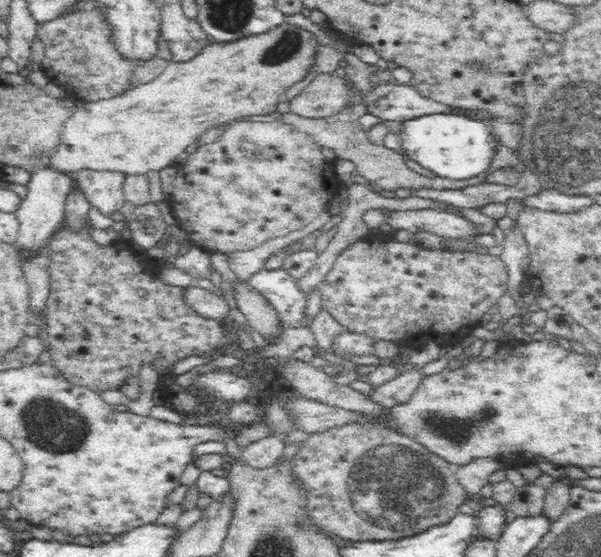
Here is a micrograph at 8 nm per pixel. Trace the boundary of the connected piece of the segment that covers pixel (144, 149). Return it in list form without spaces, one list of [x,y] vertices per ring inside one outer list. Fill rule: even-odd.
[[[282,23],[258,38],[242,38],[232,44],[209,43],[198,56],[188,62],[168,62],[164,71],[151,82],[134,86],[113,98],[83,102],[63,125],[58,146],[54,146],[54,150],[46,150],[46,154],[40,156],[42,162],[34,162],[34,172],[54,170],[54,173],[64,174],[74,181],[76,174],[82,170],[118,172],[124,178],[136,174],[144,176],[150,170],[164,170],[167,166],[174,165],[177,157],[190,151],[210,126],[220,128],[240,116],[274,112],[278,96],[284,92],[282,88],[289,88],[303,80],[310,67],[314,67],[315,46],[318,44],[314,34],[290,23]]]

